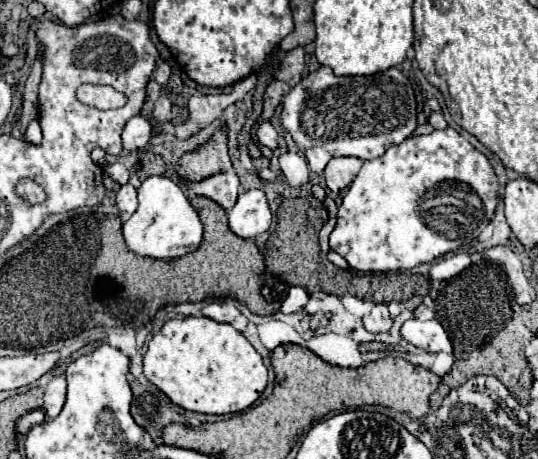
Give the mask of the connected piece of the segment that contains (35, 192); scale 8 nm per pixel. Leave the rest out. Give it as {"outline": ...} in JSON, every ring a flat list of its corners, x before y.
{"outline":[[22,178,16,186,16,192,22,200,26,200,28,204,42,204,46,200,46,192,42,190,40,184,36,184,34,180,28,180,28,178]]}

